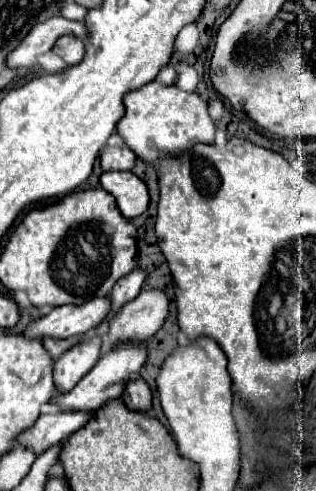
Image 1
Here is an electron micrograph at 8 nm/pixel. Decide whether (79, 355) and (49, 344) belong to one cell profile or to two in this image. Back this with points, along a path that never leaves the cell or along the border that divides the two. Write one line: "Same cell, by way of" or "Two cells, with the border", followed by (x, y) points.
Two cells, with the border (55, 361), (60, 356), (63, 356), (64, 352), (79, 344), (82, 341), (82, 337)

